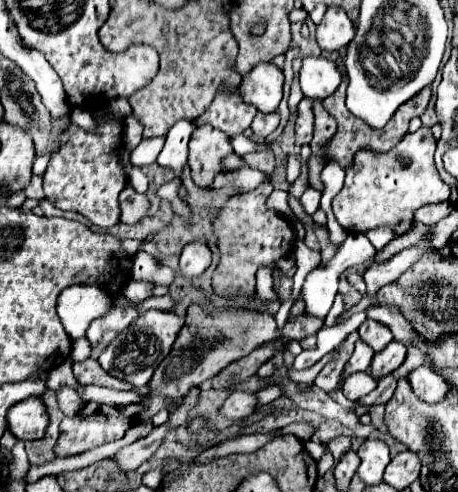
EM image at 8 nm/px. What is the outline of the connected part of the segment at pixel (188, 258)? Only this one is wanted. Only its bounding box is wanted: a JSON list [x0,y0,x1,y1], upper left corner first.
[179,239,211,279]

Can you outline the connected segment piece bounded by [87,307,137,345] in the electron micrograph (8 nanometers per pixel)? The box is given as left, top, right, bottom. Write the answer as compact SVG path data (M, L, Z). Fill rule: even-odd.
M113 307L107 315L95 319L91 323L91 327L87 329L87 339L91 345L97 345L103 337L105 331L123 331L129 327L129 323L135 319L135 311L129 307L129 309L119 309L119 307Z

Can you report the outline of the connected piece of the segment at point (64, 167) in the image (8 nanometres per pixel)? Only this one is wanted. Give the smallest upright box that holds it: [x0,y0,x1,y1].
[43,113,127,227]

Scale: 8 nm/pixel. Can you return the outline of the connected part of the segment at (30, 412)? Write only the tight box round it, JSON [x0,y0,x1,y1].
[7,397,49,441]

